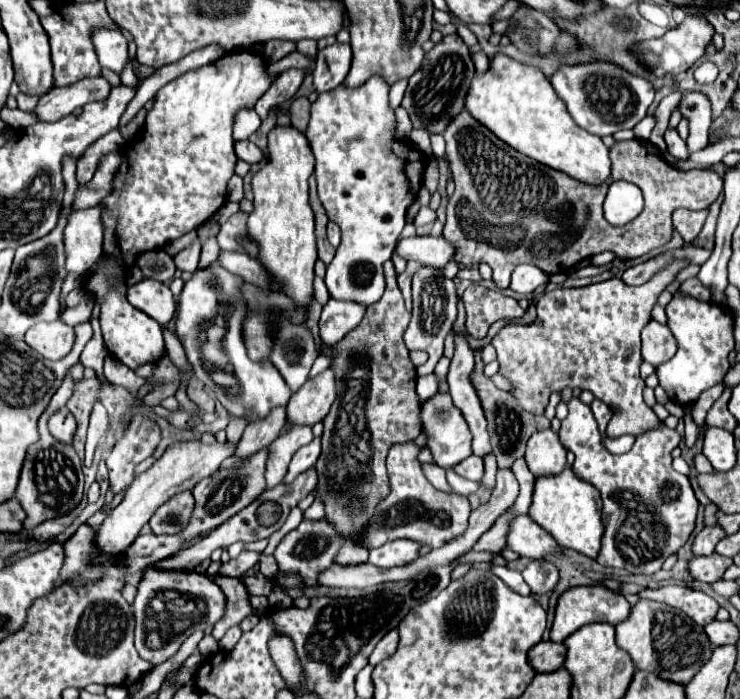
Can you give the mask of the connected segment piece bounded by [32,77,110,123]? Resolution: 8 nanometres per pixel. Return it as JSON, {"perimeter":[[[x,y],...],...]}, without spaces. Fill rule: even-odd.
{"perimeter":[[[82,79],[72,87],[56,87],[38,99],[34,115],[40,123],[54,123],[70,115],[74,109],[84,107],[86,103],[104,101],[110,95],[110,83],[102,79]]]}

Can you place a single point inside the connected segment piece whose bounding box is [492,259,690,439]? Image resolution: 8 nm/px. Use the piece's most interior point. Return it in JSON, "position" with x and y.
{"position":[589,339]}

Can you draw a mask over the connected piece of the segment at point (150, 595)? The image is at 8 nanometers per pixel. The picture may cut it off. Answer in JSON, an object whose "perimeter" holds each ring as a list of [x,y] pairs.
{"perimeter":[[[146,569],[138,583],[136,593],[136,649],[142,659],[148,659],[154,667],[170,659],[180,645],[194,633],[214,627],[224,615],[224,595],[220,587],[196,571],[164,571]]]}

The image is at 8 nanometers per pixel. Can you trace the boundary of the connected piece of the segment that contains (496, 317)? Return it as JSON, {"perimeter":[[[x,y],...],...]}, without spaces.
{"perimeter":[[[470,285],[462,301],[466,307],[466,329],[474,339],[486,337],[494,321],[520,319],[526,315],[526,309],[522,309],[518,301],[482,285]]]}

